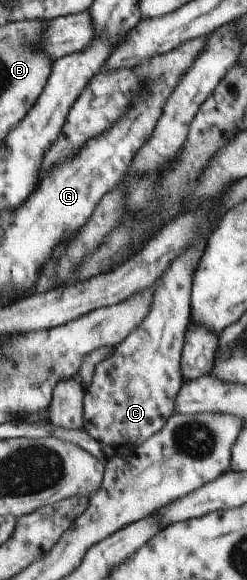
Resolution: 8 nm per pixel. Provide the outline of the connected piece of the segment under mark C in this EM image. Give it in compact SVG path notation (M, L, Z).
M201 237L193 247L185 249L171 263L165 275L153 285L153 305L149 315L139 323L139 327L129 333L121 343L115 346L113 353L96 366L88 386L82 395L82 428L91 439L99 444L99 449L106 461L110 456L133 455L138 451L140 442L149 439L163 427L167 418L174 413L175 394L182 386L180 376L180 351L183 345L184 333L190 321L190 287L196 265L200 260L204 247L201 245L205 237Z

